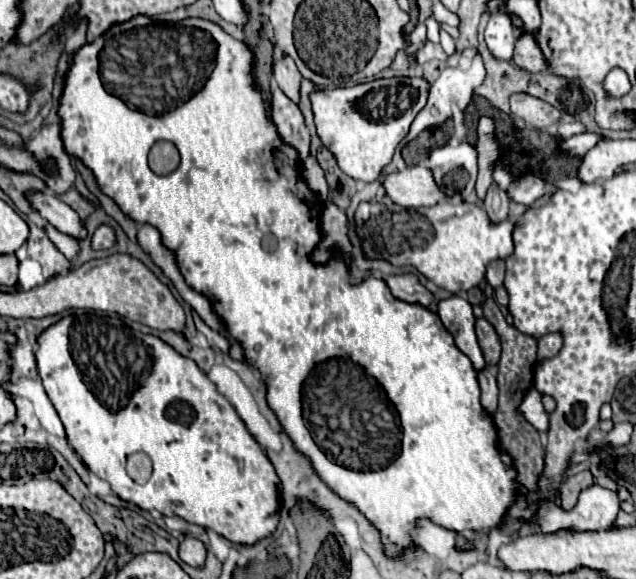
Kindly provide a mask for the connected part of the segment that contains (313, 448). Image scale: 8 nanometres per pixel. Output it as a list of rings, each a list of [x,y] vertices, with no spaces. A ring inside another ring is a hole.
[[[135,16],[133,20],[125,24],[117,24],[109,32],[105,32],[101,56],[99,56],[99,50],[101,50],[101,38],[83,44],[77,52],[71,54],[71,64],[65,74],[65,84],[59,98],[61,140],[65,144],[65,150],[71,156],[79,158],[93,172],[99,190],[109,198],[113,198],[127,218],[131,218],[137,224],[143,224],[143,222],[153,224],[161,232],[163,246],[175,254],[177,266],[185,282],[195,292],[205,292],[205,296],[213,300],[213,312],[217,312],[217,316],[225,320],[225,332],[239,342],[247,364],[261,372],[261,378],[267,388],[267,404],[277,414],[277,420],[281,422],[285,434],[291,438],[295,450],[311,460],[317,476],[339,498],[353,504],[379,530],[385,556],[397,560],[399,556],[403,556],[407,548],[415,544],[413,530],[419,518],[427,518],[433,524],[451,532],[465,532],[465,530],[481,532],[503,524],[507,510],[513,506],[513,500],[517,500],[517,494],[525,494],[525,488],[517,484],[517,476],[513,476],[513,468],[509,468],[509,456],[501,456],[501,452],[497,452],[497,432],[493,432],[493,416],[485,412],[485,408],[479,402],[481,388],[477,384],[477,370],[473,368],[471,360],[455,346],[451,332],[441,324],[435,312],[427,310],[421,304],[405,304],[405,300],[397,300],[389,292],[389,286],[385,284],[385,280],[373,278],[371,274],[367,274],[359,284],[353,284],[351,266],[345,262],[345,256],[337,248],[331,250],[331,258],[325,264],[315,264],[311,260],[313,250],[323,240],[321,220],[319,220],[323,212],[323,204],[303,178],[303,164],[299,162],[297,150],[295,154],[287,154],[289,152],[287,144],[281,142],[277,126],[271,118],[271,104],[265,98],[253,74],[255,54],[251,46],[245,44],[243,40],[233,38],[219,24],[211,20],[187,18],[179,24],[167,22],[167,30],[165,30],[163,22],[151,20],[147,16]],[[159,140],[171,140],[181,154],[179,168],[169,176],[157,176],[147,166],[149,148]]]

